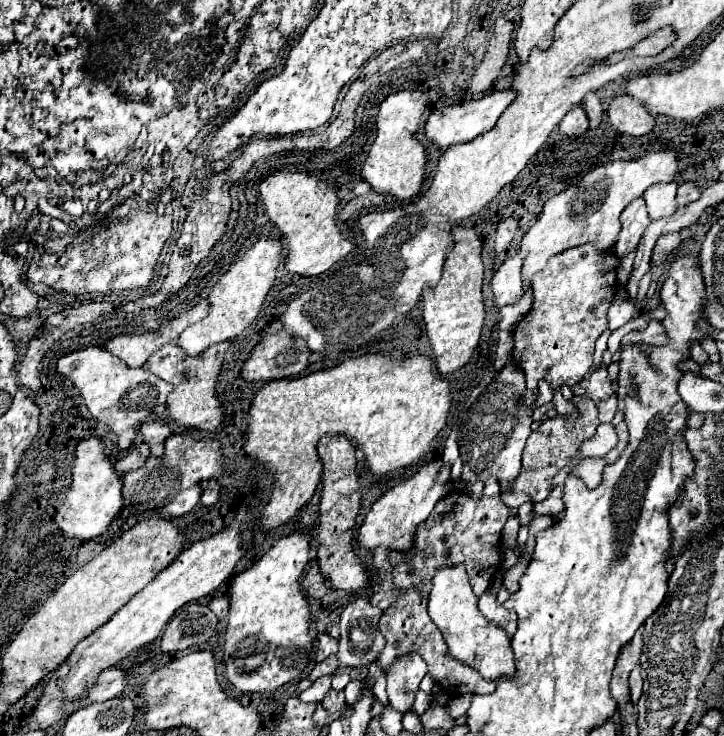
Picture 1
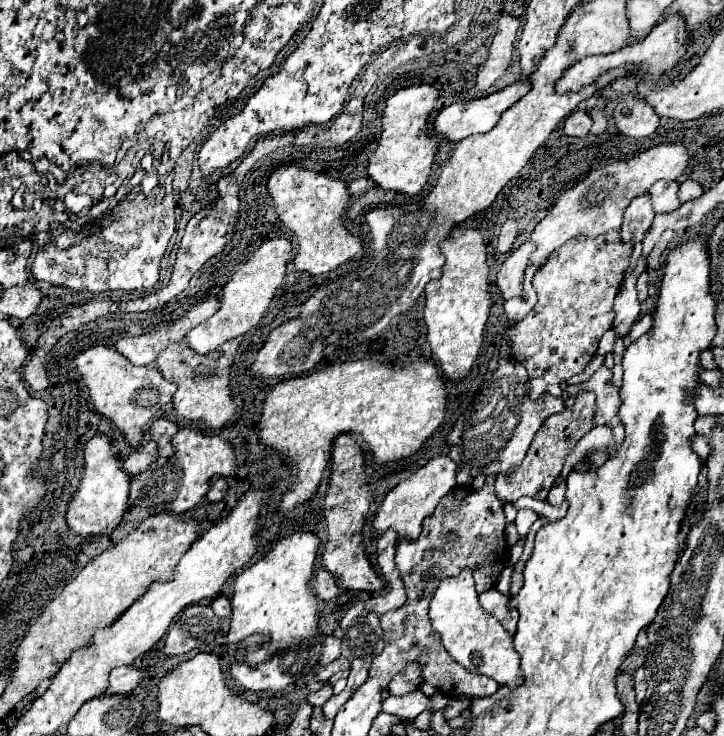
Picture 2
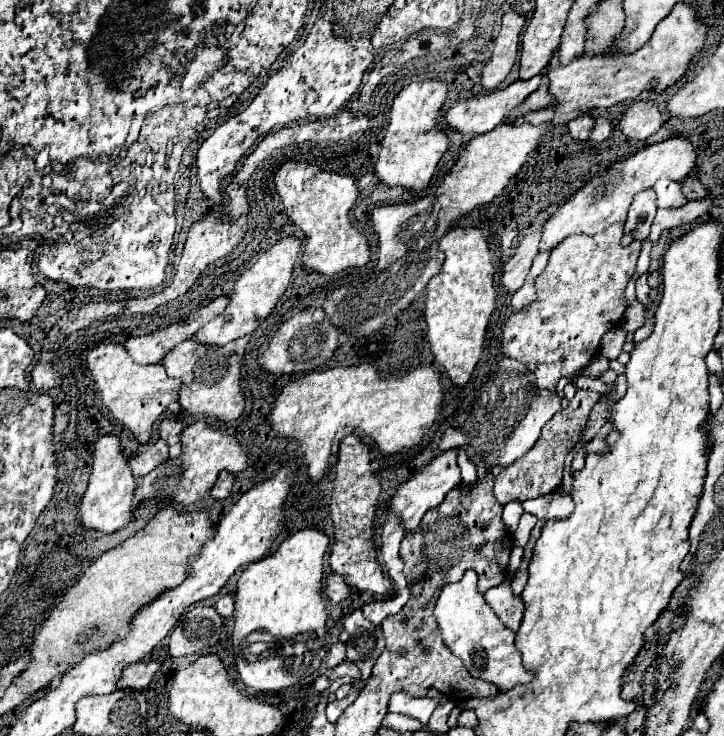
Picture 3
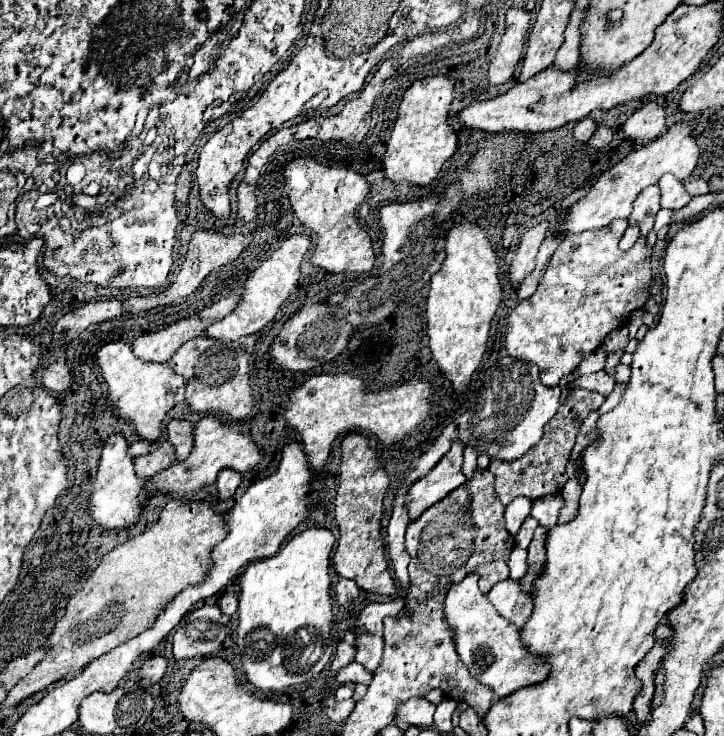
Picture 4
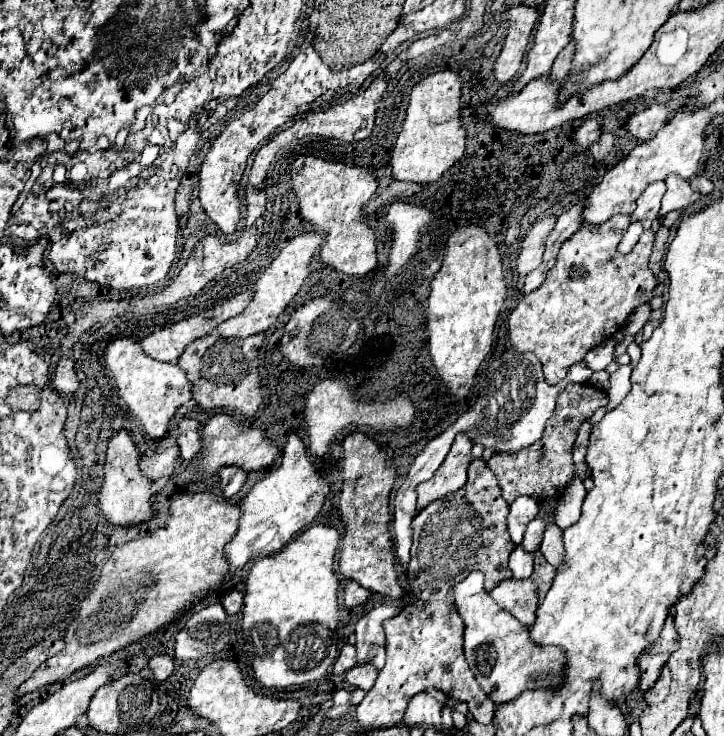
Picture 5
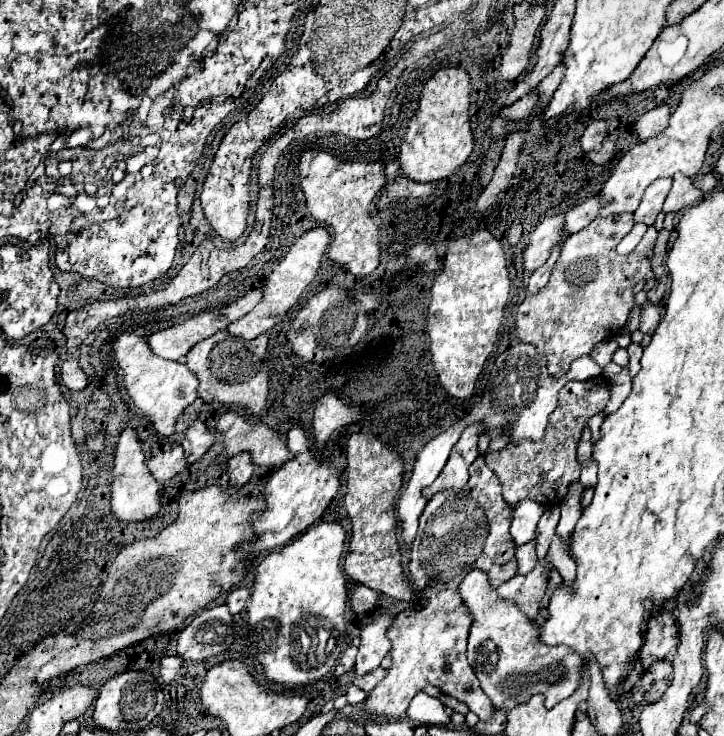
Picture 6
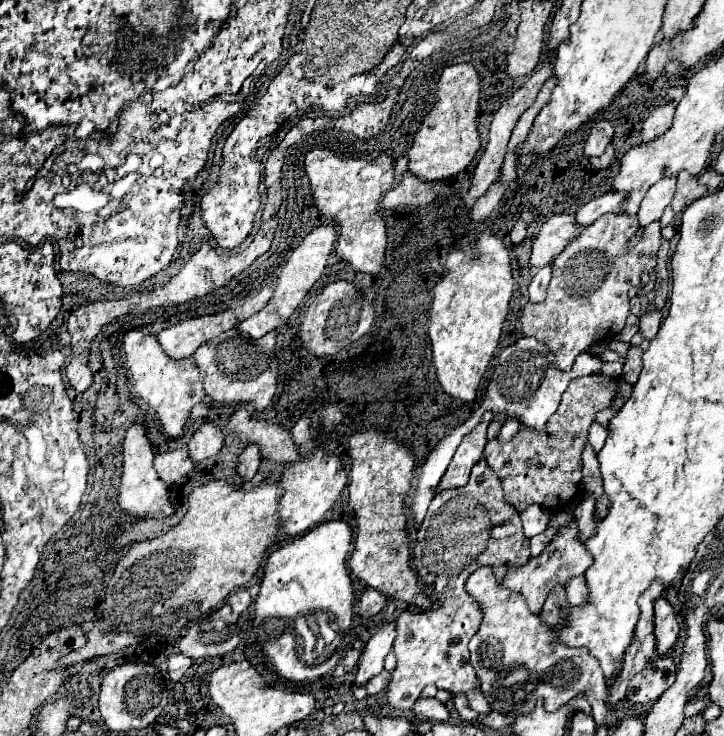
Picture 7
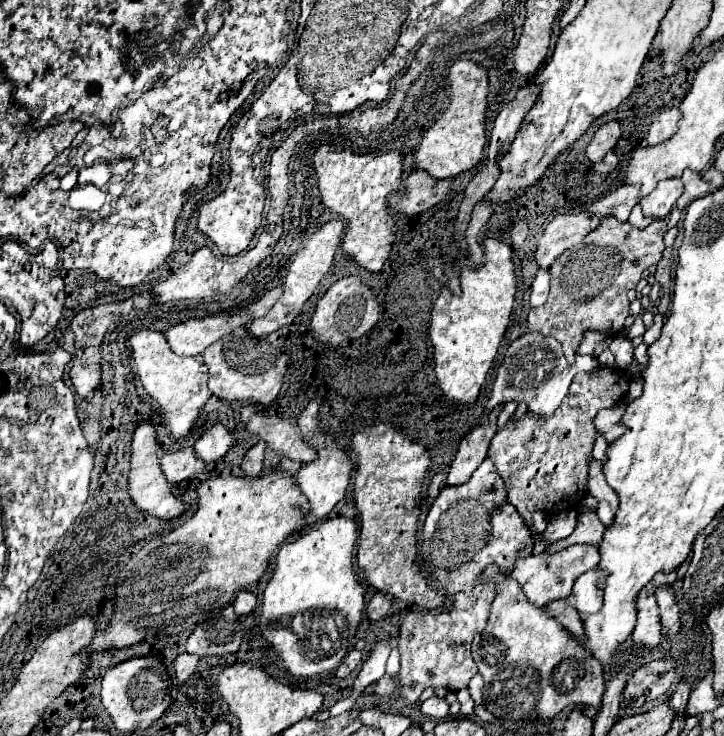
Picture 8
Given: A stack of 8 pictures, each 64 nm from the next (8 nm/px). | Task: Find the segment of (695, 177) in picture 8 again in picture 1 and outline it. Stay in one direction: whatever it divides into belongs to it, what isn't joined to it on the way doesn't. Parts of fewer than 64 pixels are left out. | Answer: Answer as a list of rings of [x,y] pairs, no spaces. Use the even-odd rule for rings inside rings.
[[[676,182],[654,184],[644,192],[642,198],[648,206],[648,216],[652,222],[668,218],[668,216],[672,216],[672,212],[676,212],[676,202],[674,202],[676,188],[678,188]]]

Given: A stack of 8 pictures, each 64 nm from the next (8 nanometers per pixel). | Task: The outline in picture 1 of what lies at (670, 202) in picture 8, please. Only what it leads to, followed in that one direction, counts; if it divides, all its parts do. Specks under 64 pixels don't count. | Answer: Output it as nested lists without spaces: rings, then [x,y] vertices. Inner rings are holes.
[[[638,198],[638,200],[630,202],[622,212],[620,222],[622,222],[622,230],[620,230],[618,242],[614,244],[616,258],[624,258],[630,252],[634,252],[634,248],[638,246],[638,240],[642,238],[646,226],[650,224],[644,200]]]

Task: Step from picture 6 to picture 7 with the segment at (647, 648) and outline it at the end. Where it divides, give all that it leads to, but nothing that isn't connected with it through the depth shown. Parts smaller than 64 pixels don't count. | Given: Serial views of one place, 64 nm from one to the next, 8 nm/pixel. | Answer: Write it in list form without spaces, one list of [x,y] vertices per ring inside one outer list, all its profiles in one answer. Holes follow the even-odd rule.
[[[658,598],[654,604],[654,638],[656,638],[656,656],[666,654],[678,640],[680,626],[676,622],[674,610],[666,598]]]

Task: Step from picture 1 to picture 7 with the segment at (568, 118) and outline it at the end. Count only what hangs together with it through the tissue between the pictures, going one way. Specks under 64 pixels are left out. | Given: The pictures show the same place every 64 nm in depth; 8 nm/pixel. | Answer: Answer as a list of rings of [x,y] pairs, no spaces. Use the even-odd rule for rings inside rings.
[[[598,120],[592,124],[592,130],[584,142],[584,154],[586,156],[600,156],[604,154],[606,144],[612,140],[614,136],[614,128],[612,122],[608,120]]]

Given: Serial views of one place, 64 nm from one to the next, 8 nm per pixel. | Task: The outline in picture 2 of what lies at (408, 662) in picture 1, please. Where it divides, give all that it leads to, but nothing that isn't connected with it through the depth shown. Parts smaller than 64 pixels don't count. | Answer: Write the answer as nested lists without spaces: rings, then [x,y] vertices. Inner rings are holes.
[[[408,664],[398,672],[392,682],[388,684],[388,692],[392,696],[404,696],[408,692],[414,692],[420,686],[420,664]]]

